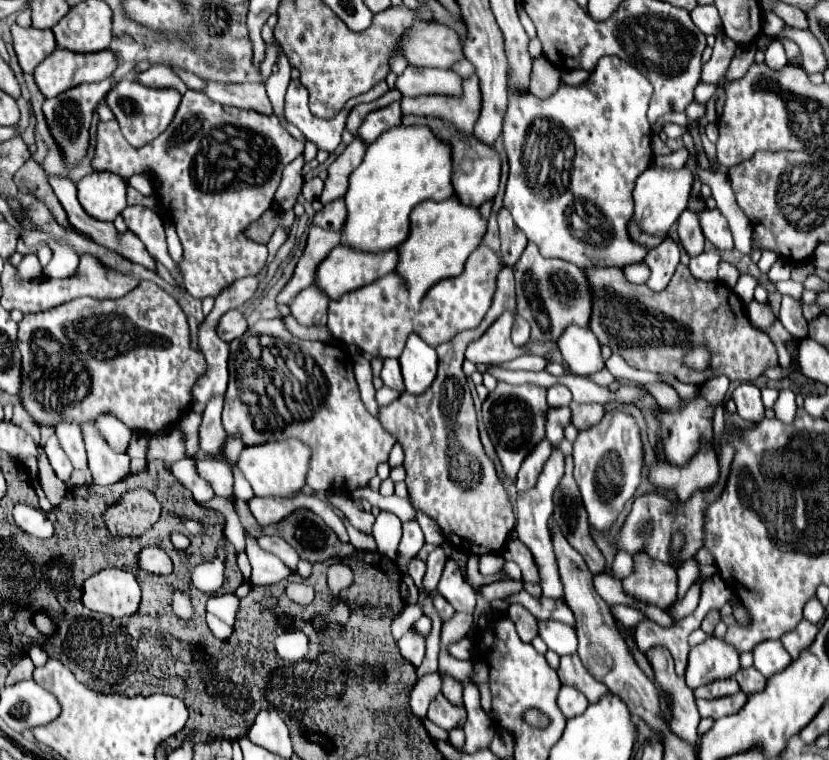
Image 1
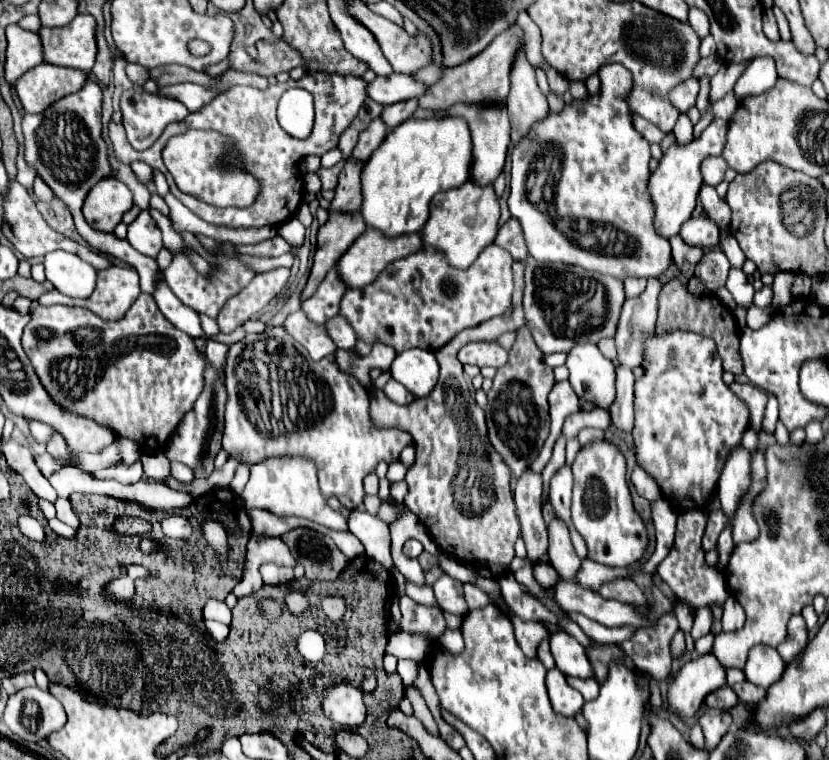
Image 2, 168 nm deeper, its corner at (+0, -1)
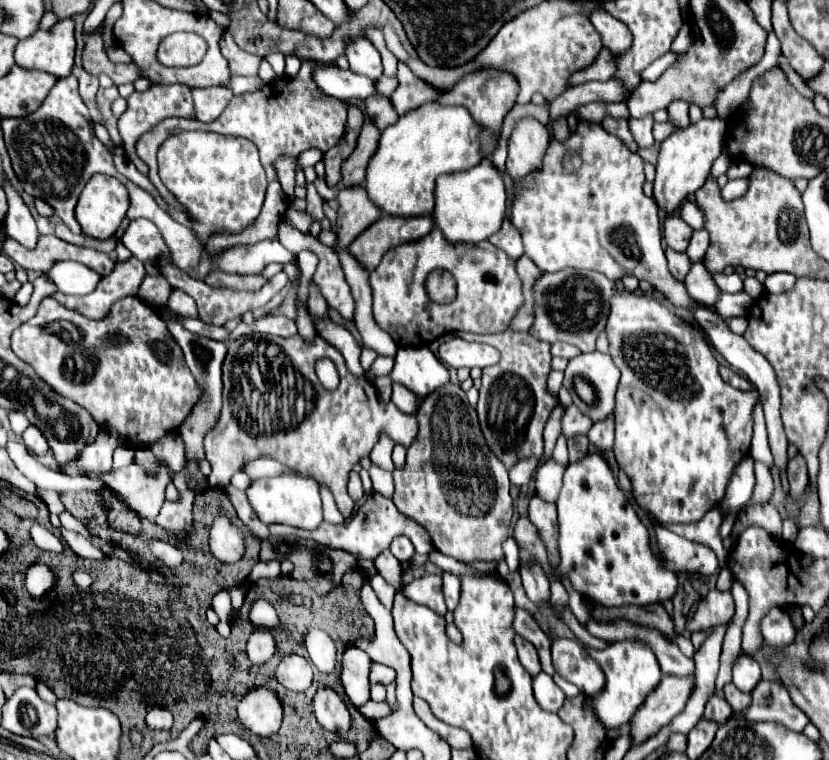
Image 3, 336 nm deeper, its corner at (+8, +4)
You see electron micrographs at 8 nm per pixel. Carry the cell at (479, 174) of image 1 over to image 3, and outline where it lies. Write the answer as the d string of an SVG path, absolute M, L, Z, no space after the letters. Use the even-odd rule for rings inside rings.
M483 69L483 71L475 71L471 75L465 75L451 91L441 93L437 103L439 105L461 105L461 107L465 107L473 115L473 121L477 125L489 129L495 137L501 137L503 119L513 109L515 99L517 99L517 91L519 91L519 87L517 87L517 81L513 75L507 75L503 71Z

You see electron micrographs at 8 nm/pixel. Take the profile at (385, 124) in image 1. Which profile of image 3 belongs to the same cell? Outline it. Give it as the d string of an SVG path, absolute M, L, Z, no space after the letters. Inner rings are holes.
M399 61L399 71L397 71L397 77L399 77L399 87L391 93L391 103L395 107L395 111L399 115L405 115L417 107L421 107L423 103L429 103L429 101L435 101L439 91L433 89L431 85L419 81L407 67L407 63Z

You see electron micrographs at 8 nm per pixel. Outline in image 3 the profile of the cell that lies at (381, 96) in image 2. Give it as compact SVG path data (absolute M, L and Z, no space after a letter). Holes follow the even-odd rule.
M319 65L313 73L315 83L337 99L367 99L377 95L377 83L353 71L343 71L333 65Z

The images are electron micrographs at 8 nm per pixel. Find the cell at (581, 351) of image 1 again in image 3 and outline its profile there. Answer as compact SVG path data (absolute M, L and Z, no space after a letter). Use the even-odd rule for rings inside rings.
M593 351L593 353L581 353L573 359L569 359L569 365L565 369L563 387L573 395L573 403L589 415L593 421L605 419L613 407L615 407L615 391L619 385L619 369L615 367L613 359L605 353ZM575 377L585 377L595 387L595 401L593 405L587 405L581 401L581 397L573 389Z

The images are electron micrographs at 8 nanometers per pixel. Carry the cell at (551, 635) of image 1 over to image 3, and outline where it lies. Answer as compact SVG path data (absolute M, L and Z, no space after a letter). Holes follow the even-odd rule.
M553 637L551 655L553 655L555 671L563 679L575 683L587 697L603 689L605 675L579 641L565 639L565 637Z

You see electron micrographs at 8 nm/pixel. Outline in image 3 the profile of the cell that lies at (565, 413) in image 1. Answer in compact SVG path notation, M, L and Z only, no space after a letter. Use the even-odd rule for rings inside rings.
M573 405L571 407L565 407L565 415L561 417L561 427L563 427L563 435L565 437L585 435L591 425L593 425L593 421L583 411L579 411Z

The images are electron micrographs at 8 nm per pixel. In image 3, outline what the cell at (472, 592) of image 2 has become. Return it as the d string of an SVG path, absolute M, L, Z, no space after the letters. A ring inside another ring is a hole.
M443 573L443 593L445 593L445 601L447 601L447 609L453 611L457 607L457 603L461 601L461 581L459 577L453 577L451 573Z

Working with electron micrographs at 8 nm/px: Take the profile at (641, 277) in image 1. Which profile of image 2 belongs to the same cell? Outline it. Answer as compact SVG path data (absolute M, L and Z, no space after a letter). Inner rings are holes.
M629 278L629 280L625 280L625 296L633 298L633 296L641 294L645 290L645 284L647 284L647 280L641 280L641 278Z

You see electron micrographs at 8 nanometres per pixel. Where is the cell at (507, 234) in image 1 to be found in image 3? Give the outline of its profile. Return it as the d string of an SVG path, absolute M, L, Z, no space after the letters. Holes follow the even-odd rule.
M509 219L503 221L501 229L499 229L497 233L493 233L493 235L489 237L489 241L491 241L495 247L503 249L511 259L519 259L519 257L523 255L521 235L519 235L519 231L513 227L513 223L511 223Z

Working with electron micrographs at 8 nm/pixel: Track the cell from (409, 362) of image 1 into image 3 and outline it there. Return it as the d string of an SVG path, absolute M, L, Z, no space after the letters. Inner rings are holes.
M399 347L389 377L411 389L421 399L449 381L445 365L429 347Z

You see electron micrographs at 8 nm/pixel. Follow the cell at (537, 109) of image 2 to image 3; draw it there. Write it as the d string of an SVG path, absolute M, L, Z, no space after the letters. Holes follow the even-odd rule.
M521 117L509 137L507 171L511 179L529 175L541 165L543 153L549 145L549 129L535 117Z

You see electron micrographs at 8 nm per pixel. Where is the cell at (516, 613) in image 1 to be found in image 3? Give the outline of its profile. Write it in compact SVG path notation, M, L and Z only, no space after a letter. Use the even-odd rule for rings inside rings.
M519 635L515 637L515 645L517 645L517 653L519 653L521 665L535 677L535 675L541 671L541 665L539 665L539 657L537 657L535 647L533 647L529 641L521 639Z

